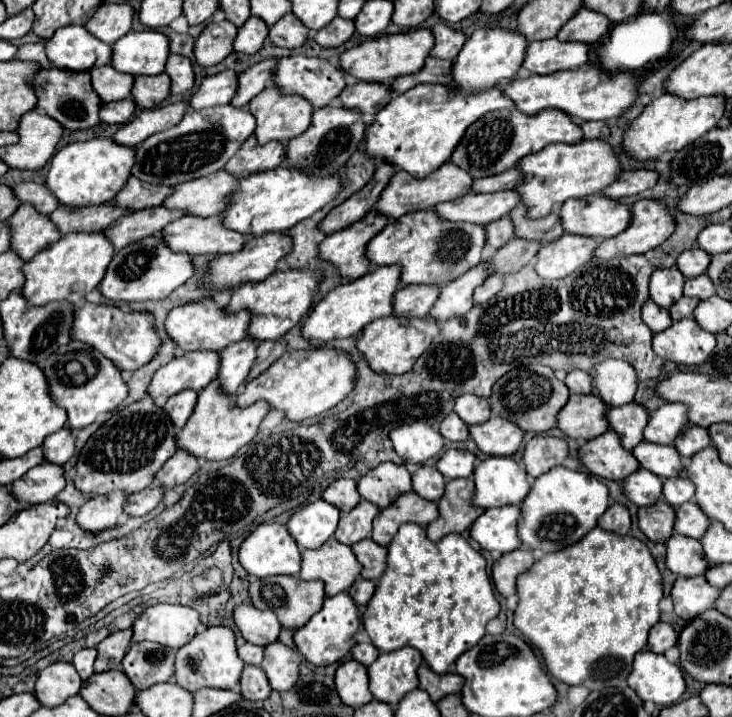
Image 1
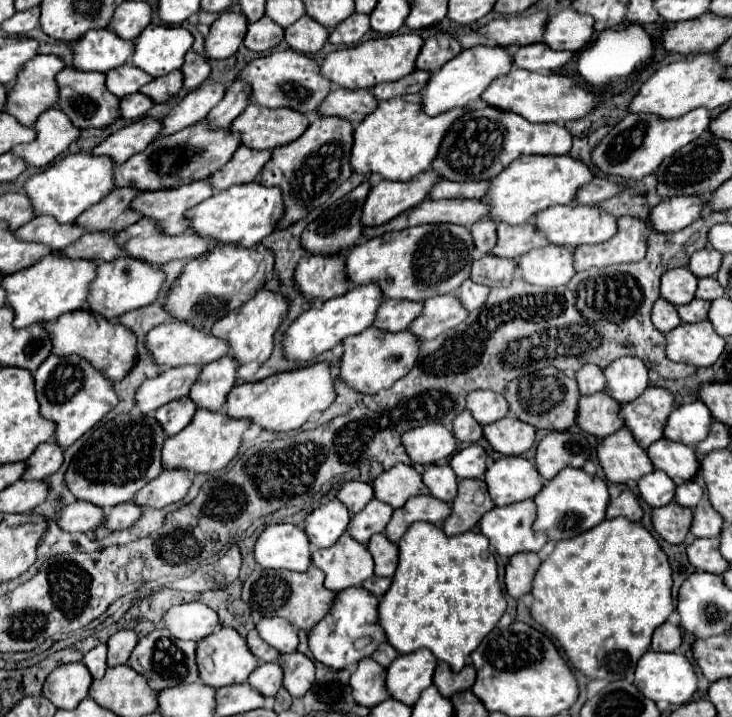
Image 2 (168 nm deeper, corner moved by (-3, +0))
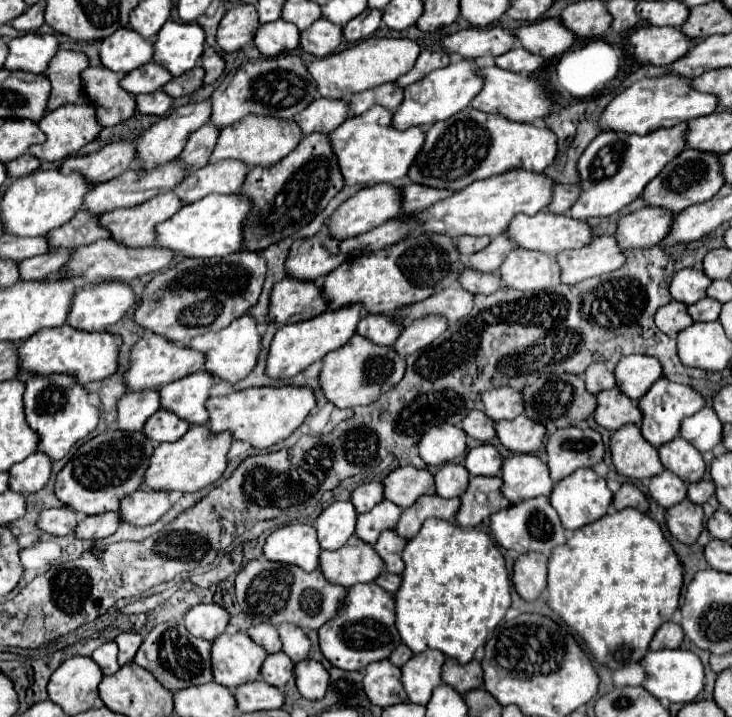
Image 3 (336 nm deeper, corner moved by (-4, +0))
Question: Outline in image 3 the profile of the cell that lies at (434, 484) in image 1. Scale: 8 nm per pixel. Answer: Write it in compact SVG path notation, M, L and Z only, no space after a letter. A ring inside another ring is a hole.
M447 463L435 473L435 485L441 497L461 497L469 485L469 471L463 465Z

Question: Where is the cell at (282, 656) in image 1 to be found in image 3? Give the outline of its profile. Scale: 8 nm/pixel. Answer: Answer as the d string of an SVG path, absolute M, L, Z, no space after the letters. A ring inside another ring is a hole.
M301 661L295 667L295 681L297 689L305 699L317 701L325 697L325 689L329 685L329 673L319 661Z

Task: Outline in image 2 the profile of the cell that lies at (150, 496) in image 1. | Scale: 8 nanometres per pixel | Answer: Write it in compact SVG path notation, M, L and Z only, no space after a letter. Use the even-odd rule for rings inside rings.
M128 501L124 505L116 505L112 509L108 509L108 515L106 515L106 527L112 529L112 531L118 531L118 529L128 529L132 527L138 517L142 515L144 509L140 509L140 505L136 505L134 501Z

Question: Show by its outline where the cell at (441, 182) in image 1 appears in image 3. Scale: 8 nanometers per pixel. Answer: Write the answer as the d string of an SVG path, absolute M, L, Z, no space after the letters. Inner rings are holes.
M373 185L373 187L365 187L357 195L349 197L347 201L343 201L333 211L333 215L327 221L329 237L333 237L335 241L343 241L343 239L349 239L349 237L357 237L361 233L367 233L369 229L375 229L375 227L383 225L389 219L395 219L399 215L399 209L401 209L401 193L397 191L397 187L393 187L393 185Z

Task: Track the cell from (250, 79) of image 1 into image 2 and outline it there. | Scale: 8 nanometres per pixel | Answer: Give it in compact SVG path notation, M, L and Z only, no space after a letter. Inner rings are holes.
M234 81L228 89L224 99L208 113L208 121L214 127L230 127L230 123L248 107L250 103L250 89L246 81Z

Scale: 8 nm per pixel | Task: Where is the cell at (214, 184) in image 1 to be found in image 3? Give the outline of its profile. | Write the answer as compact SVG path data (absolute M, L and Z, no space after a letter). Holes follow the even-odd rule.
M173 193L157 195L133 209L115 209L99 217L99 225L111 233L111 239L125 247L151 247L155 243L157 223L175 215L183 203Z

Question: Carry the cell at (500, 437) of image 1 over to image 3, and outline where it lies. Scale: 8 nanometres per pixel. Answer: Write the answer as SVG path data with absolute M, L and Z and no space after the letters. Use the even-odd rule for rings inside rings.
M519 415L511 421L499 421L495 429L497 429L499 441L513 453L539 451L545 437L545 427L525 415Z

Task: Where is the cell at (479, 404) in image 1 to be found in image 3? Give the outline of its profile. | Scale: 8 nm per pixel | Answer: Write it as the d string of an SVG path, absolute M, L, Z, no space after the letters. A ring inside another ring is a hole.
M497 387L483 393L483 411L493 417L493 421L513 419L525 411L521 391L513 387Z

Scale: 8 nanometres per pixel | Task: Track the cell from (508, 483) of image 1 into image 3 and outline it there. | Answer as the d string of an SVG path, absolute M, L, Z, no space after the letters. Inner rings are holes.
M513 455L505 459L501 479L501 491L511 503L521 503L539 495L551 495L553 489L547 463L539 455Z

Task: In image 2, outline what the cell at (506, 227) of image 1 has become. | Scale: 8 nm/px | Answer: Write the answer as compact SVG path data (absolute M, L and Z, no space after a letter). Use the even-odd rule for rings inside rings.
M492 219L478 221L478 223L470 225L468 229L470 229L472 237L474 237L476 253L486 255L486 253L490 253L496 247L496 223Z

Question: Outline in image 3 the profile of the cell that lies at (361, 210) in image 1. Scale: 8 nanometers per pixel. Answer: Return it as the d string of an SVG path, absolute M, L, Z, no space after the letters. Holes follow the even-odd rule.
M321 229L311 239L297 239L285 261L287 275L299 281L321 281L327 273L337 269L347 259L339 251L339 243L329 237L327 229Z

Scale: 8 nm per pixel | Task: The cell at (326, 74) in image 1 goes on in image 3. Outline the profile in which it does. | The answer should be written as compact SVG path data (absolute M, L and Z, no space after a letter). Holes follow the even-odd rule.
M279 55L279 57L259 57L259 59L251 59L245 61L239 69L231 71L223 83L213 91L211 95L211 121L223 129L227 125L233 125L235 121L239 121L241 117L255 113L255 115L271 115L275 119L293 119L293 115L301 113L305 107L311 105L311 101L317 97L317 85L313 81L313 77L309 75L307 67L303 65L301 57L297 55Z

